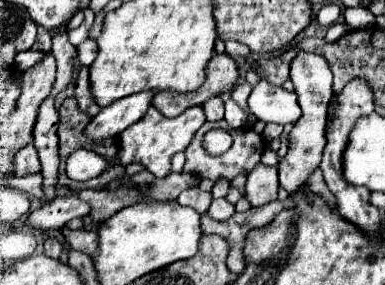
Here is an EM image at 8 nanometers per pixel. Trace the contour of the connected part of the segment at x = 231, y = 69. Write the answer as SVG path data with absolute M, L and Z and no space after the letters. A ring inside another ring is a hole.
M226 53L214 55L206 65L206 81L198 91L192 91L190 95L172 93L172 91L158 91L154 93L152 107L156 107L162 115L176 117L188 107L202 105L212 97L230 93L232 87L238 81L238 67L236 61L230 59ZM172 103L172 105L170 105Z

